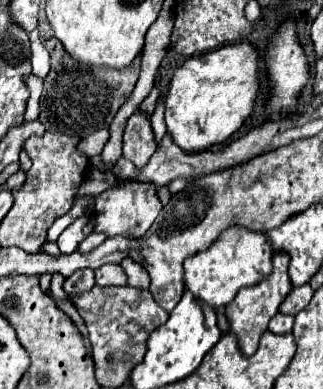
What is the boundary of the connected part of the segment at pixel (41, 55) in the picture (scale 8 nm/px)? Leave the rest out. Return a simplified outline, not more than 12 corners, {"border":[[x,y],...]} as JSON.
{"border":[[38,30],[30,32],[32,72],[46,78],[50,54],[44,48]]}

